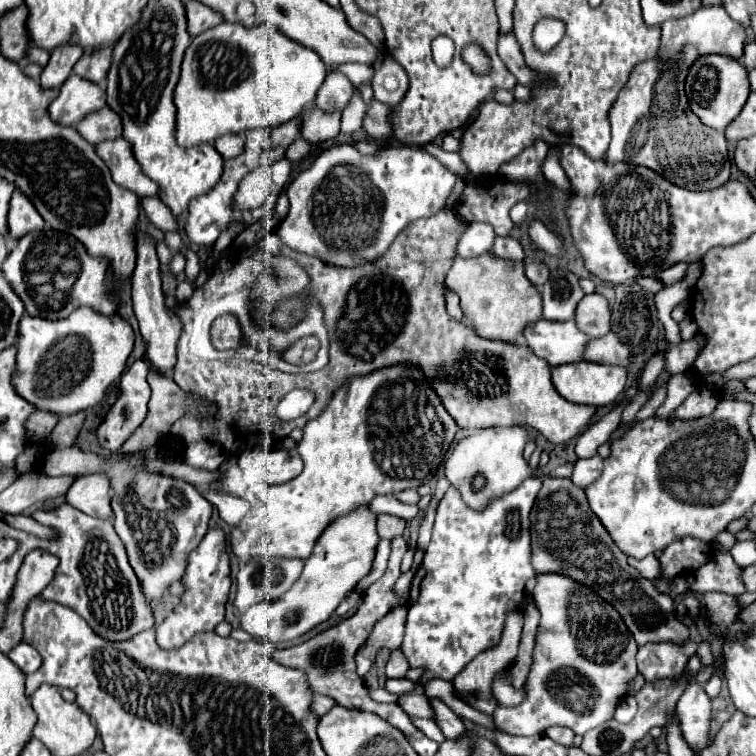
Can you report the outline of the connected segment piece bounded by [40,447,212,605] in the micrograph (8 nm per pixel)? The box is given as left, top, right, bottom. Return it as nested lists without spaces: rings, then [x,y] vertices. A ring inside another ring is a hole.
[[[78,447],[54,449],[42,457],[40,469],[46,475],[72,475],[72,477],[97,474],[104,472],[114,485],[114,529],[126,545],[130,565],[134,567],[136,575],[142,579],[142,587],[146,597],[158,605],[162,595],[166,593],[168,585],[184,575],[188,553],[196,549],[202,537],[208,531],[208,521],[212,515],[212,503],[208,503],[194,485],[162,477],[162,475],[148,475],[138,469],[140,457],[100,457],[96,453],[84,453]]]

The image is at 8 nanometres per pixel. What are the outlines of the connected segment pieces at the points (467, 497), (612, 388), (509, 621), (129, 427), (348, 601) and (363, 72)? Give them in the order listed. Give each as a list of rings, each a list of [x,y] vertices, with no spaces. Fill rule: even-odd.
[[[510,425],[510,427],[486,427],[478,433],[464,437],[454,447],[452,455],[446,461],[446,479],[458,487],[462,493],[462,499],[470,507],[484,507],[494,495],[502,495],[518,483],[522,483],[526,477],[532,477],[532,469],[524,461],[522,453],[528,441],[534,441],[536,437],[530,433],[524,425]]]
[[[576,361],[576,363],[564,363],[564,365],[551,369],[552,383],[557,392],[570,403],[580,405],[594,405],[604,407],[616,403],[618,395],[626,389],[628,373],[624,367],[618,365],[600,365],[592,361]]]
[[[510,611],[510,613],[506,615],[502,639],[498,641],[498,645],[494,645],[492,649],[486,649],[486,651],[482,651],[480,655],[476,655],[476,657],[468,663],[468,667],[464,667],[464,669],[460,671],[460,675],[454,677],[454,689],[460,691],[460,693],[464,695],[464,699],[466,699],[470,705],[474,705],[478,711],[482,711],[482,713],[492,715],[492,711],[494,711],[494,707],[496,707],[496,699],[492,697],[492,679],[494,679],[494,673],[500,673],[502,669],[506,669],[506,667],[512,663],[512,659],[516,657],[518,652],[518,639],[521,637],[522,627],[522,613],[518,613],[518,611],[512,613],[512,611]]]
[[[142,359],[134,361],[132,367],[122,375],[122,399],[114,403],[106,421],[98,427],[98,445],[106,451],[116,451],[146,419],[150,385],[146,381],[148,367]]]
[[[352,589],[352,591],[350,591],[350,595],[346,595],[346,597],[344,597],[344,601],[338,605],[336,613],[338,613],[338,615],[346,615],[348,611],[352,611],[352,609],[358,605],[358,601],[360,601],[360,593],[358,593],[356,589]]]
[[[344,63],[344,65],[338,65],[336,67],[340,73],[344,73],[352,85],[360,87],[364,81],[370,81],[372,79],[372,67],[370,65],[360,65],[360,63]]]

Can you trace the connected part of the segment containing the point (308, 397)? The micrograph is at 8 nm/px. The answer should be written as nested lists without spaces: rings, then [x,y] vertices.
[[[306,389],[290,391],[290,393],[278,403],[278,419],[282,419],[282,421],[296,419],[296,417],[304,415],[314,401],[316,401],[316,395],[314,395],[312,391],[306,391]]]

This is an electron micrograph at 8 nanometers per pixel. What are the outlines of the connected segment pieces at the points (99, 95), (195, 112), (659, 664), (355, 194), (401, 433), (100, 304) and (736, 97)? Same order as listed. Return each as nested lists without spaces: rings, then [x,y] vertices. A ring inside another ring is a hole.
[[[70,75],[60,87],[58,97],[50,103],[48,113],[54,123],[74,127],[84,115],[98,111],[104,105],[104,89],[100,85],[86,83],[86,79],[78,79],[78,75]]]
[[[222,21],[194,37],[184,53],[180,79],[174,87],[176,143],[180,147],[194,147],[200,143],[214,143],[218,137],[230,133],[278,127],[298,117],[308,103],[314,103],[324,77],[326,65],[320,55],[288,39],[276,27],[258,25],[246,29],[238,23]]]
[[[648,643],[638,649],[636,661],[638,671],[646,677],[646,681],[664,679],[664,677],[678,677],[690,655],[696,651],[696,643],[688,643],[686,647],[678,647],[672,643]]]
[[[350,143],[334,145],[322,151],[312,167],[302,171],[288,187],[290,211],[278,225],[276,233],[290,249],[322,259],[330,265],[354,267],[380,259],[392,241],[412,221],[428,217],[444,209],[456,183],[456,175],[450,173],[436,157],[428,155],[420,147],[410,145],[384,145],[374,155],[362,155]]]
[[[386,367],[384,371],[350,379],[334,393],[334,401],[330,401],[326,411],[304,427],[304,435],[296,447],[304,461],[302,475],[284,485],[264,487],[258,495],[258,503],[236,527],[230,529],[232,553],[238,557],[240,565],[260,557],[306,561],[316,545],[316,539],[334,519],[368,505],[376,495],[416,489],[428,483],[454,441],[456,431],[458,425],[446,413],[438,395],[430,389],[422,371],[416,367]]]
[[[54,229],[24,235],[2,263],[2,273],[14,293],[22,299],[26,313],[50,321],[64,319],[78,307],[90,307],[100,315],[112,315],[116,303],[106,295],[106,271],[108,263],[104,259],[86,255],[86,249],[78,239]]]
[[[702,55],[696,63],[692,63],[688,71],[686,95],[690,101],[690,109],[700,117],[704,125],[724,131],[738,117],[750,95],[748,71],[736,59],[724,55]]]

